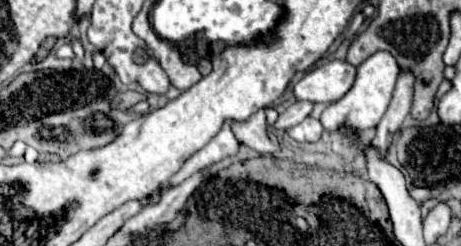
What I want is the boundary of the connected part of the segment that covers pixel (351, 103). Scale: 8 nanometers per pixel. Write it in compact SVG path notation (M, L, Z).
M376 52L372 56L368 56L358 68L356 68L356 80L352 84L352 88L336 102L332 102L330 106L326 106L326 110L322 112L322 126L328 130L328 132L336 132L336 128L340 124L348 124L350 128L354 128L356 132L362 132L362 130L368 130L368 128L374 128L380 118L384 116L386 108L388 108L388 102L392 98L392 90L394 90L394 84L396 84L396 78L398 78L398 62L396 58L390 54L390 52Z

